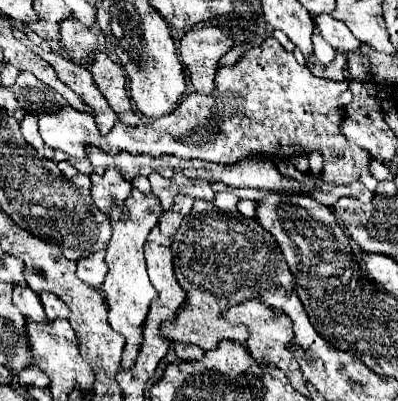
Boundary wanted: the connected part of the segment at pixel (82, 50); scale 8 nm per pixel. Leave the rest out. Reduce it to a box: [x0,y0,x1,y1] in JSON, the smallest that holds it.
[61,19,105,65]

